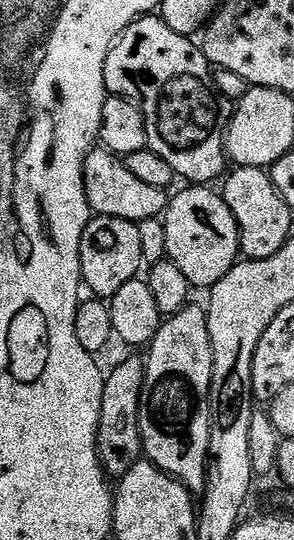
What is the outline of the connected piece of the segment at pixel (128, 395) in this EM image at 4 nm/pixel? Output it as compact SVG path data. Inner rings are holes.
M139 356L128 358L124 364L114 368L104 380L102 392L102 416L98 424L96 451L105 474L119 480L136 462L141 461L144 445L140 439L140 397L144 383L145 359Z

